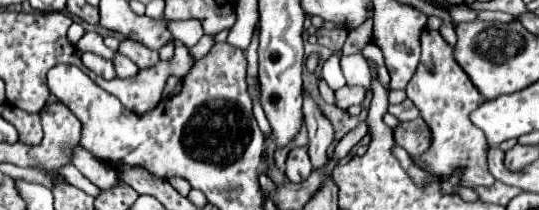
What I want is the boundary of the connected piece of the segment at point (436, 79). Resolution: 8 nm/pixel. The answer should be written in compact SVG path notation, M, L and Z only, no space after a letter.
M425 30L421 34L421 62L413 80L407 84L407 98L421 110L423 120L431 128L431 148L423 156L415 156L417 162L425 164L435 174L451 176L453 168L463 168L461 186L491 186L495 178L487 172L487 140L479 128L469 120L469 114L483 102L483 96L463 72L453 56L453 48L443 40L437 30Z

